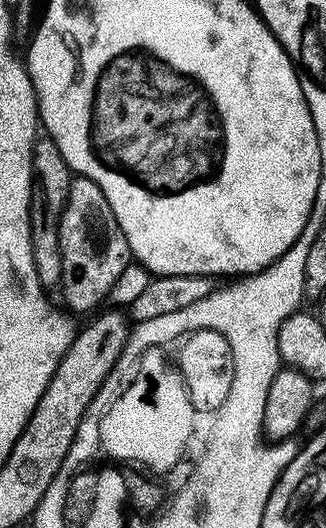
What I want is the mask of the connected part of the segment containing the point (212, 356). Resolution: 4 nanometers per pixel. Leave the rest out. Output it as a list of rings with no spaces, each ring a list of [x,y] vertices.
[[[210,327],[181,328],[178,336],[150,342],[144,354],[154,354],[156,362],[176,369],[182,378],[182,386],[186,386],[192,409],[197,414],[215,414],[226,401],[231,382],[234,381],[235,366],[224,340]]]

